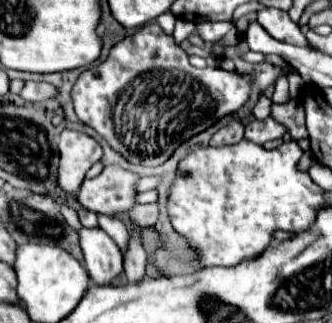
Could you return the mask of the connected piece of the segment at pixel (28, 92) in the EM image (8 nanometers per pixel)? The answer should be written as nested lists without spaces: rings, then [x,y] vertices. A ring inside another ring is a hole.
[[[26,81],[22,91],[20,91],[20,97],[24,101],[30,101],[30,103],[36,103],[36,101],[46,101],[50,97],[56,95],[56,89],[48,83],[36,83],[36,81]]]

